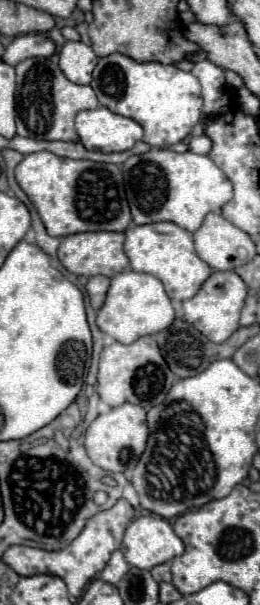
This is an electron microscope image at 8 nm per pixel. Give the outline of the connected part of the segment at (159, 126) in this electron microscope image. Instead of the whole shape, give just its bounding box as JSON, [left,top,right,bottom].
[90,54,202,155]

